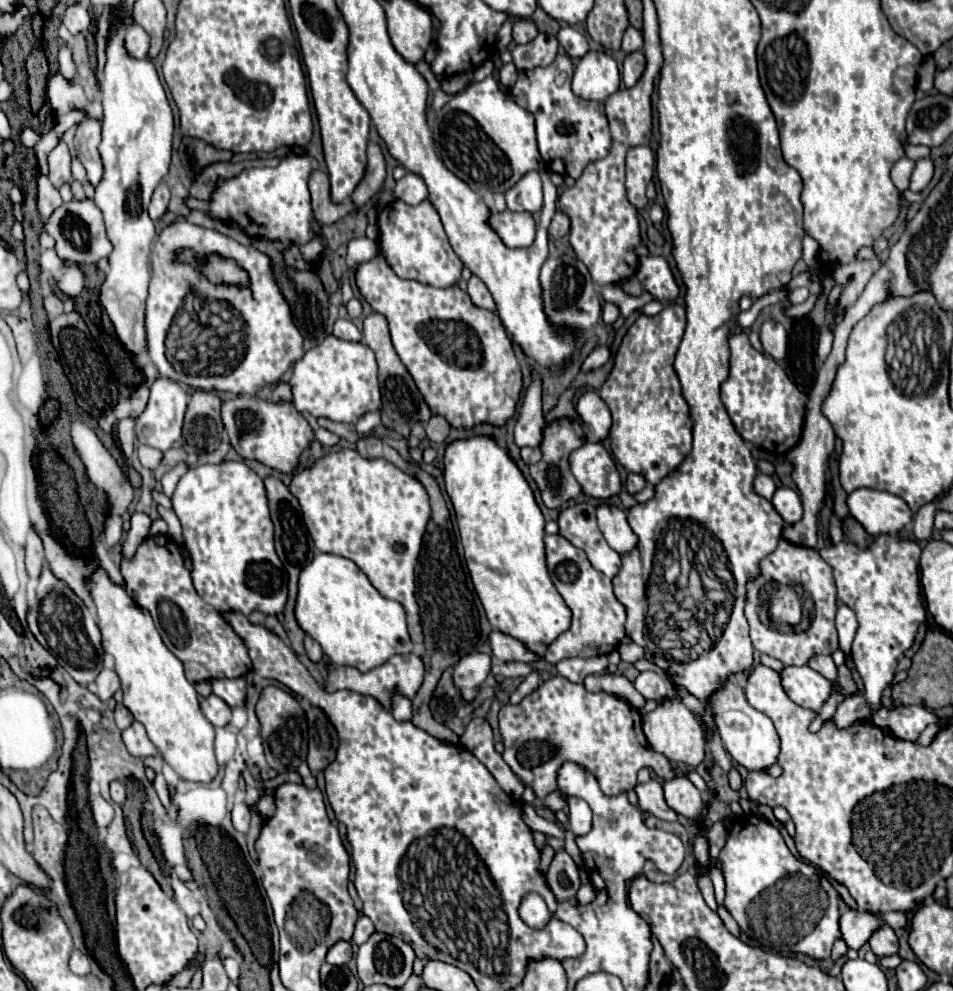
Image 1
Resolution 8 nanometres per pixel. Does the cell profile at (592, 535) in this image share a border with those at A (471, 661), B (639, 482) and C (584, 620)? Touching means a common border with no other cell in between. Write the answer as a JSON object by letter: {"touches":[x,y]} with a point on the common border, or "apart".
{"A":"apart","B":"apart","C":{"touches":[586,556]}}

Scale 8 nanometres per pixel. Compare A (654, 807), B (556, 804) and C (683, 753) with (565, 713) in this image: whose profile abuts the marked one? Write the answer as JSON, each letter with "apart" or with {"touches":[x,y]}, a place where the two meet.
{"A":{"touches":[657,778]},"B":{"touches":[549,793]},"C":{"touches":[648,742]}}

